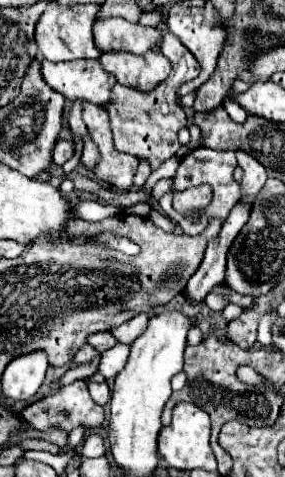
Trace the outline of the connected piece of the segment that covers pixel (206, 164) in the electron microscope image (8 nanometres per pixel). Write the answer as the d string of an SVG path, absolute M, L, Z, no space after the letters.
M195 148L195 150L191 150L191 152L181 160L181 166L179 166L179 170L177 170L177 176L173 178L173 182L175 182L173 188L179 190L179 192L183 192L183 190L193 188L193 186L199 186L199 184L209 184L211 190L213 190L211 202L207 204L207 208L203 208L203 210L199 212L199 222L193 222L189 216L179 214L179 212L173 208L173 204L171 204L173 192L167 192L165 196L159 198L159 208L169 216L169 220L173 220L175 224L179 224L185 234L189 234L189 236L201 234L203 228L207 226L209 218L221 218L221 220L225 220L225 218L229 216L231 208L239 202L239 184L237 184L235 178L233 178L235 166L237 166L237 160L235 160L235 152L231 152L231 150L229 150L229 152L217 152L217 150L209 150L209 148Z

